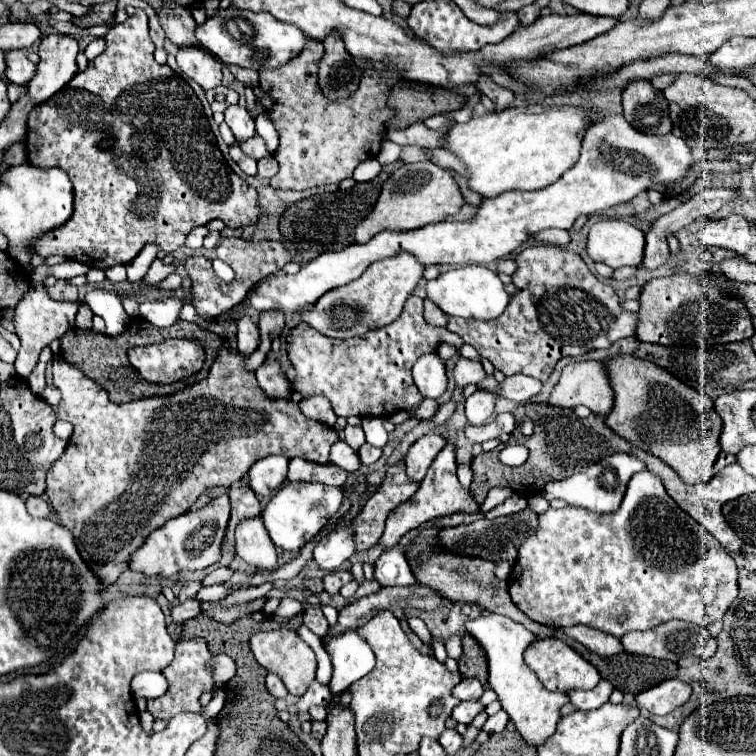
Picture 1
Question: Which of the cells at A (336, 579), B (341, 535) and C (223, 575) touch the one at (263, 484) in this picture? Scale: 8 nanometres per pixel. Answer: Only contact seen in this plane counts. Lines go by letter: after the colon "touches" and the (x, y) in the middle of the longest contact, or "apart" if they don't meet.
A: apart
B: apart
C: apart

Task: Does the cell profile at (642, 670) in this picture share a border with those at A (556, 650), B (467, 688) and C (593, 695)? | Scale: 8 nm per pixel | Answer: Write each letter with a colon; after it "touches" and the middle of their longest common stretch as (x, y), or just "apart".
A: touches (591, 664)
B: apart
C: touches (609, 682)

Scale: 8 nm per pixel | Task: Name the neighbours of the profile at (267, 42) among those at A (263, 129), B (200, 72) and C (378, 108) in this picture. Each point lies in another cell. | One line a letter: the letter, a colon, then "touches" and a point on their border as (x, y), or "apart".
A: apart
B: touches (209, 51)
C: touches (286, 62)

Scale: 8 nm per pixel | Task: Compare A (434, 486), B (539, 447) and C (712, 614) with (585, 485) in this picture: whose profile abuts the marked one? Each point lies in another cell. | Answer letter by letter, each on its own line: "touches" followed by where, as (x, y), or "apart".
A: apart
B: touches (584, 469)
C: touches (619, 505)

